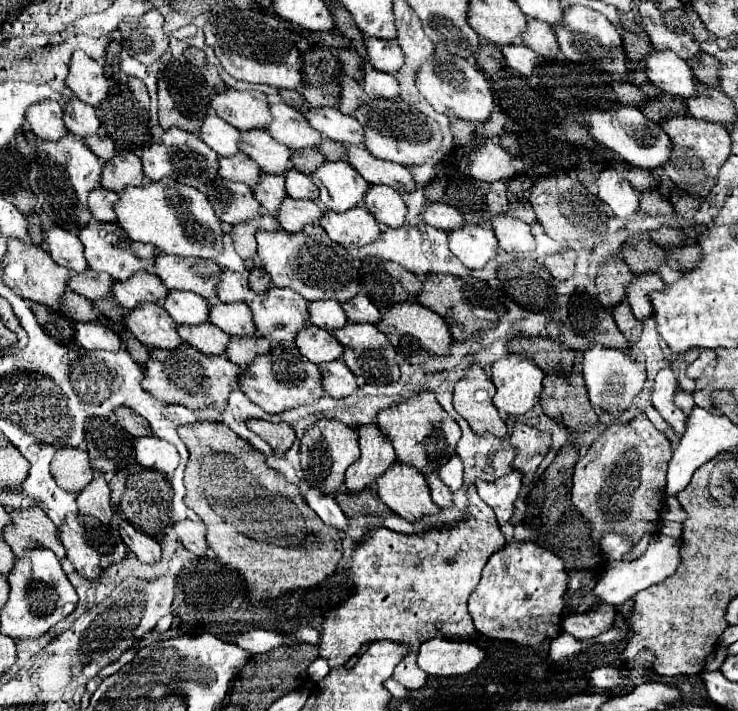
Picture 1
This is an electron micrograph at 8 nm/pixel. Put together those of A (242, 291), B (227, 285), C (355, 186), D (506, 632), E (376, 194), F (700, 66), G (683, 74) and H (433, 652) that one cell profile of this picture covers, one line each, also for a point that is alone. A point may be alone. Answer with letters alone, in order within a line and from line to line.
A B
C
D
E
F
G
H

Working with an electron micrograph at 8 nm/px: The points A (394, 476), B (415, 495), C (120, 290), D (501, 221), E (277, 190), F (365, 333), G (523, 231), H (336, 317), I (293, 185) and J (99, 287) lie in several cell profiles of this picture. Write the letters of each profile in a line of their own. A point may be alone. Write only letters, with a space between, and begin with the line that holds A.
A B
C
D G
E
F
H
I
J

